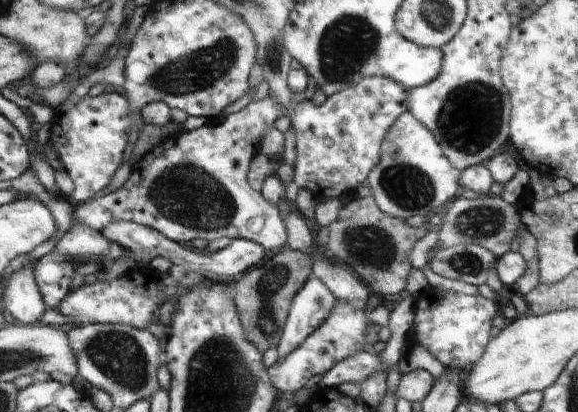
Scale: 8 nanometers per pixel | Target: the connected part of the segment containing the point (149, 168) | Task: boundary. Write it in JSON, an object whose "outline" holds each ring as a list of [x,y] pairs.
{"outline":[[[268,95],[263,100],[253,99],[243,110],[227,115],[222,122],[208,124],[197,130],[184,129],[165,137],[132,166],[129,179],[123,187],[78,205],[76,219],[99,232],[109,226],[109,222],[132,221],[153,228],[179,244],[189,244],[196,238],[205,241],[242,238],[262,245],[265,251],[281,248],[287,242],[288,234],[285,234],[286,226],[283,226],[278,206],[273,206],[261,192],[249,186],[247,174],[253,158],[261,149],[265,132],[285,114],[286,108],[273,95]]]}

